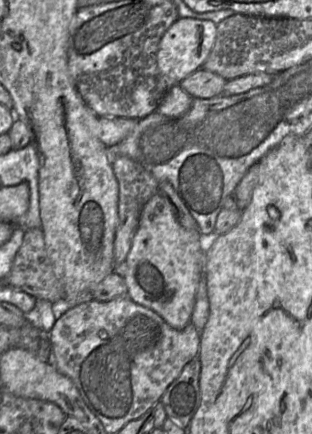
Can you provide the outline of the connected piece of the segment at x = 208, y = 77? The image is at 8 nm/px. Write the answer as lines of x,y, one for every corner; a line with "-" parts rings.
200,68
177,84
192,98
209,99
221,95
226,83
222,76

